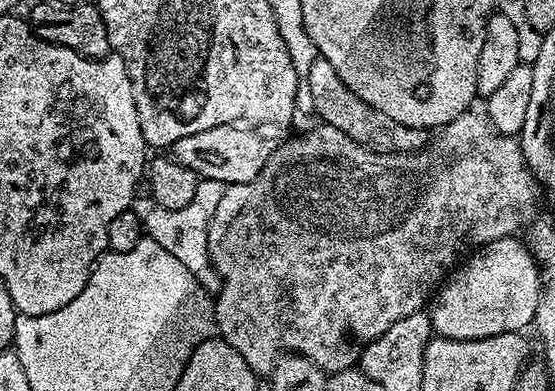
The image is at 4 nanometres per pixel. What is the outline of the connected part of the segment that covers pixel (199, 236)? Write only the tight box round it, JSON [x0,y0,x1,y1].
[145,178,225,296]

